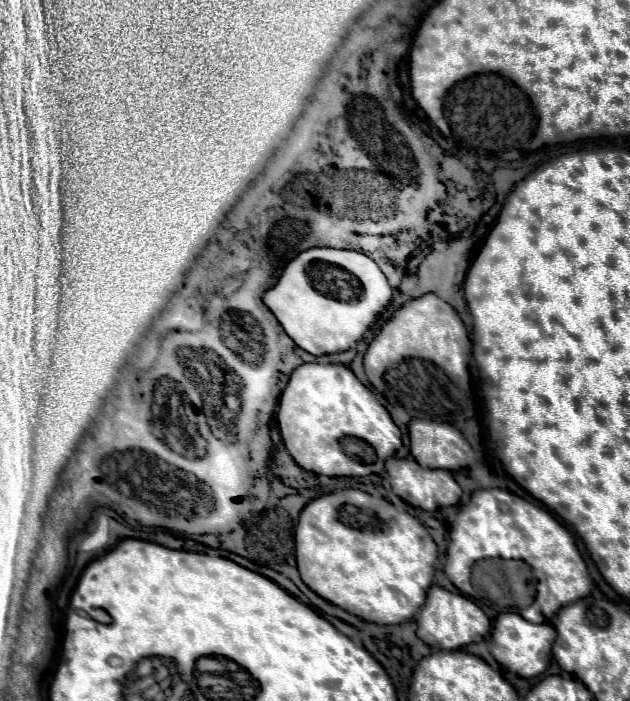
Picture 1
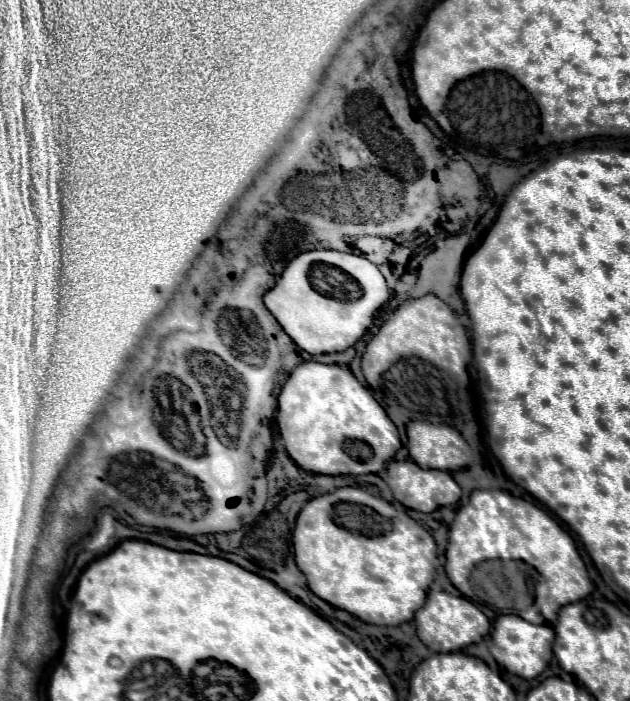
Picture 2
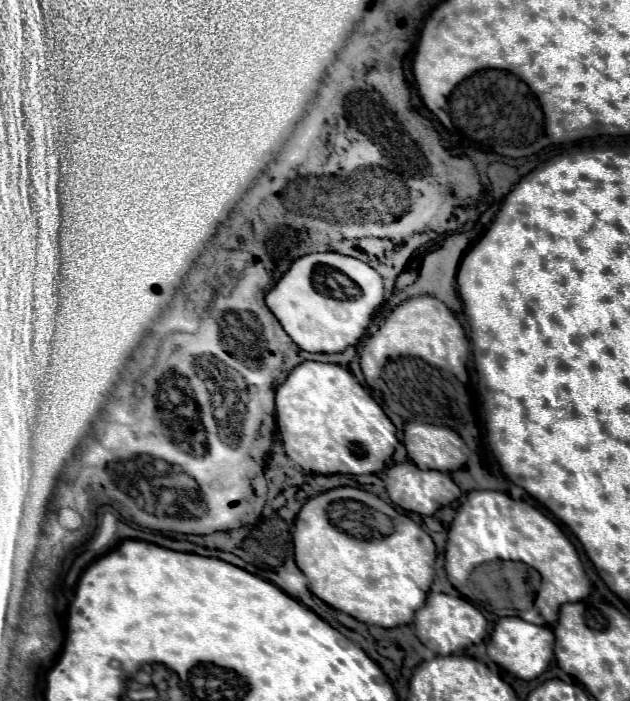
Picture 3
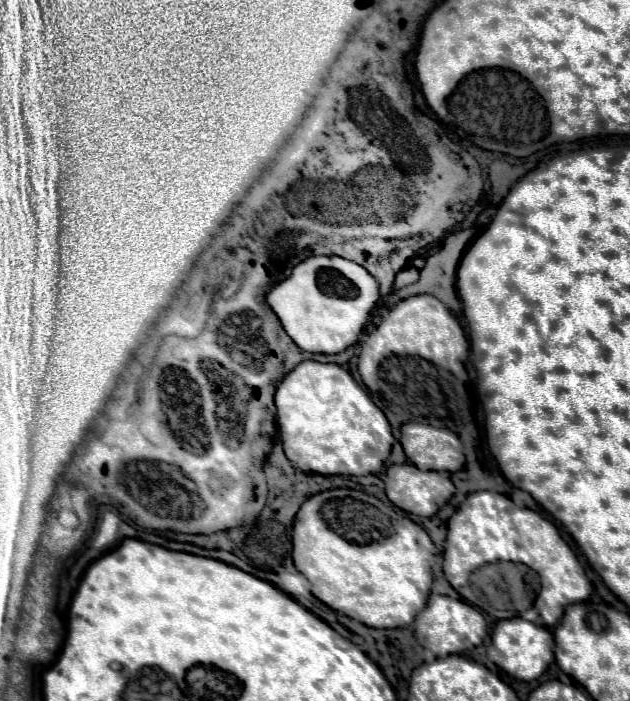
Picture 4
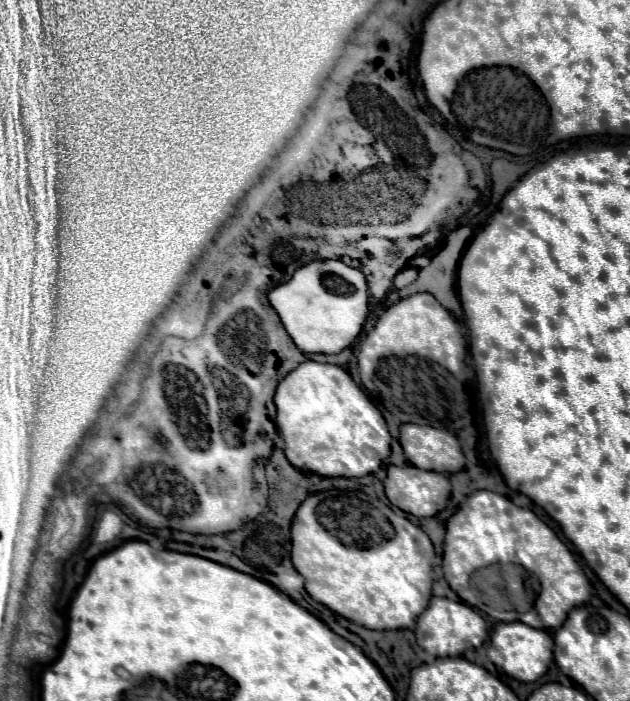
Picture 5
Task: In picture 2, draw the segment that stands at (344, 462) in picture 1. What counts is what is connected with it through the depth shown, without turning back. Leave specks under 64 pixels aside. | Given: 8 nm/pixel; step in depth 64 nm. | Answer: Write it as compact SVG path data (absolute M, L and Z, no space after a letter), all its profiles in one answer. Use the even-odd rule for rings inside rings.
M302 362L296 366L282 386L282 392L278 396L278 414L276 422L280 428L280 434L284 438L284 446L290 454L290 458L304 468L306 472L314 474L380 474L386 466L386 462L400 450L400 438L398 430L384 412L384 408L374 400L368 388L364 388L356 376L350 372L348 366L338 366L338 364L320 364L320 362ZM344 440L364 440L366 444L372 446L374 456L368 462L354 462L350 456L344 452L342 444Z

